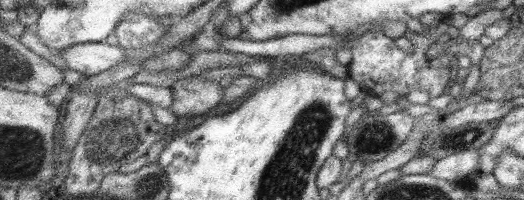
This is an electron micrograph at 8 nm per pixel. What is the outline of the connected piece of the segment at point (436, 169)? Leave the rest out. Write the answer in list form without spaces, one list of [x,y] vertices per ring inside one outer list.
[[[466,149],[437,159],[429,173],[438,179],[458,183],[478,163],[477,149]]]

